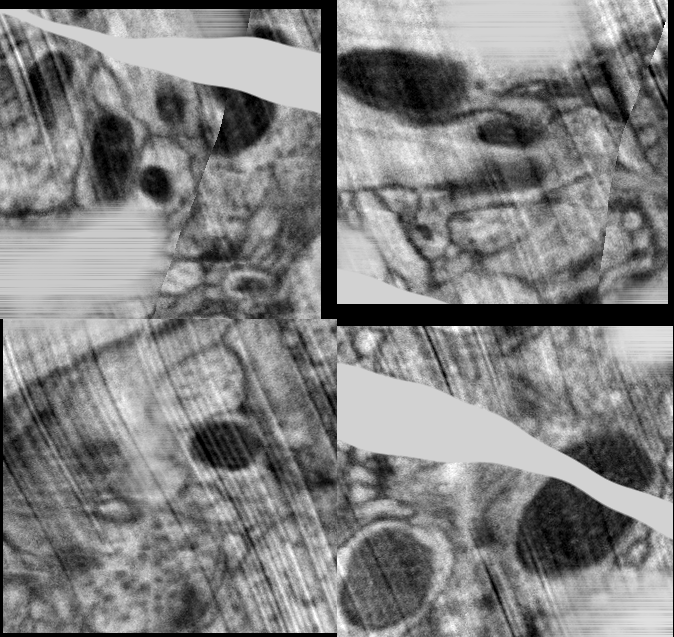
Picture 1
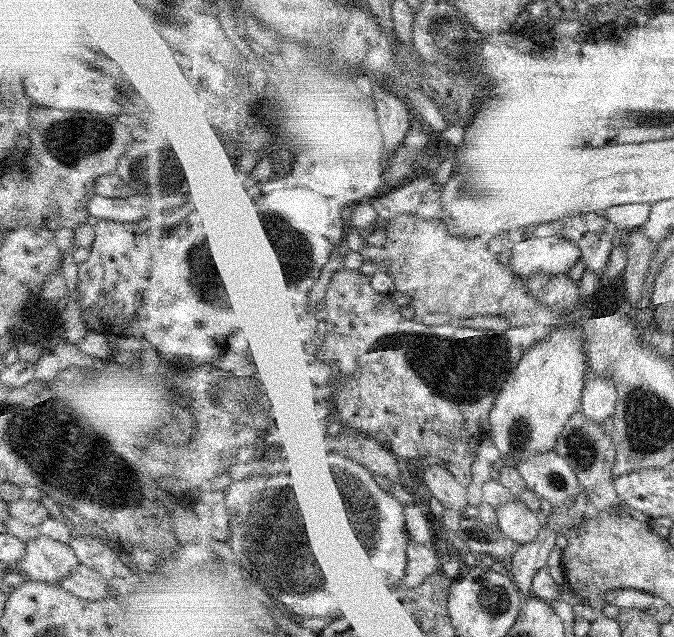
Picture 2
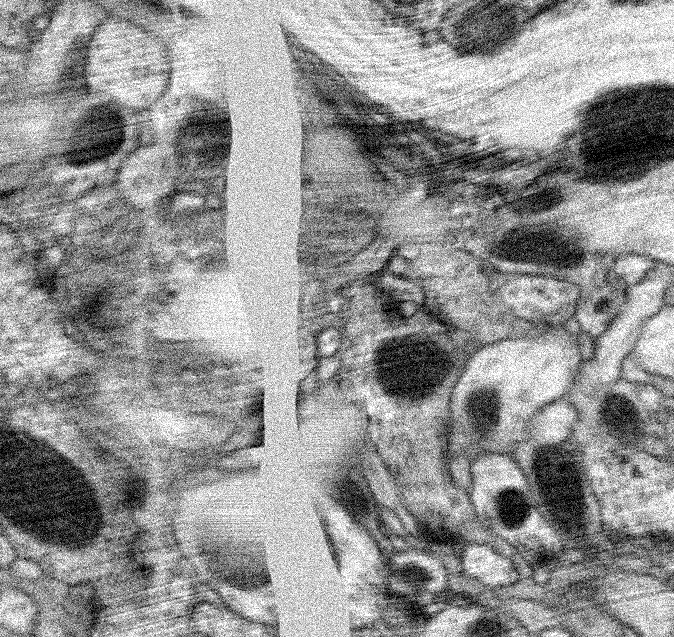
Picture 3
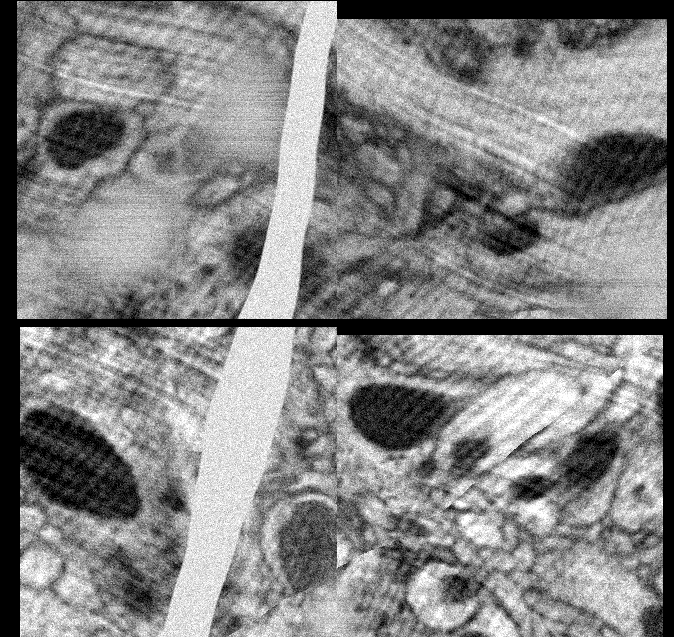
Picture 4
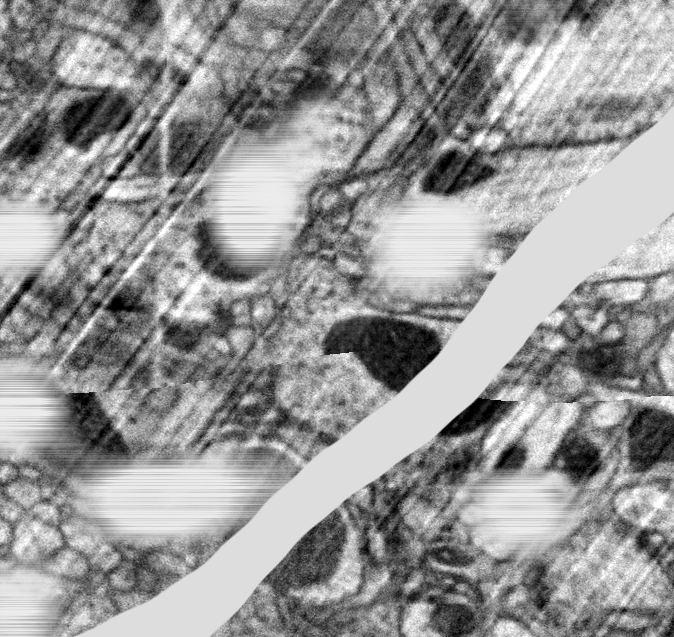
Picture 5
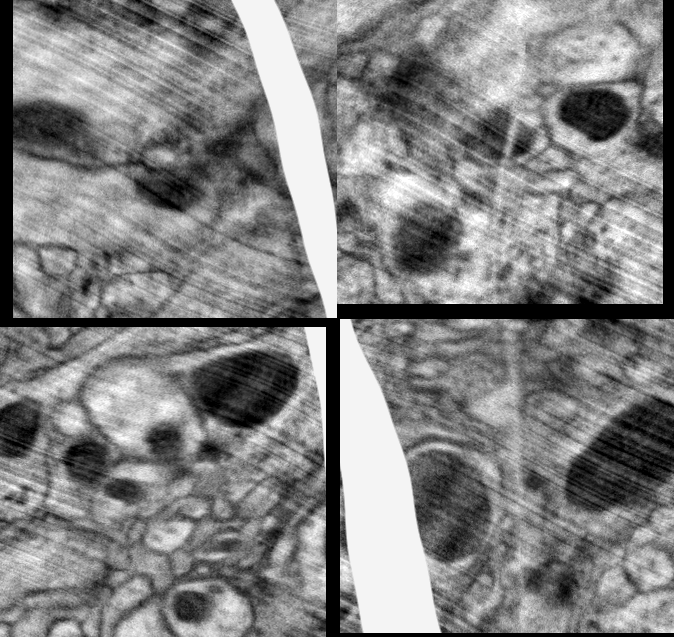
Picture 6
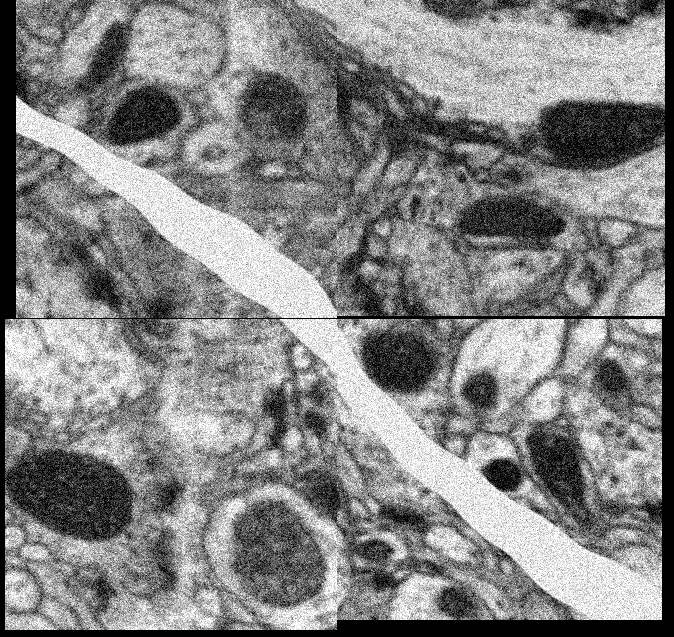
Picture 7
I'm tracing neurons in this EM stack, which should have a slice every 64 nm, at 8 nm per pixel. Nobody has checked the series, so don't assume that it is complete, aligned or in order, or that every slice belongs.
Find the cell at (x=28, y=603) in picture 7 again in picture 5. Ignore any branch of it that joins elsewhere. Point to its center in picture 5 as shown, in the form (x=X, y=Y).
(x=33, y=539)

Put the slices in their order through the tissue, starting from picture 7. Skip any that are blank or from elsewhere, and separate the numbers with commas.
7, 3, 1, 4, 6, 2, 5

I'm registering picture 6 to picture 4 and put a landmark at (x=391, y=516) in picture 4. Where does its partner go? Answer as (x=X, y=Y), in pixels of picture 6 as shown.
(x=243, y=503)

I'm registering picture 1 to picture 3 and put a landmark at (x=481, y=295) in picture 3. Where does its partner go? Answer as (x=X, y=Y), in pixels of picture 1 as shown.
(x=554, y=227)

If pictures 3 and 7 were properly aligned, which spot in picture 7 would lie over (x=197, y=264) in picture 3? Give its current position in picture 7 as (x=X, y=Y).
(x=284, y=233)

